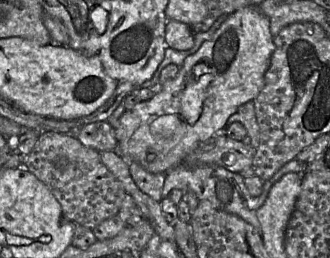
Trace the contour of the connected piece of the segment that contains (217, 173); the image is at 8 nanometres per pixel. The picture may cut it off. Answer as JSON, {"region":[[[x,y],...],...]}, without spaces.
{"region":[[[296,158],[282,166],[271,179],[263,182],[263,191],[261,195],[253,197],[249,194],[244,178],[240,173],[233,173],[225,168],[217,166],[197,166],[188,167],[186,165],[178,165],[166,173],[166,179],[163,184],[161,196],[162,199],[167,198],[174,189],[181,191],[192,191],[199,200],[208,200],[212,205],[222,211],[239,216],[245,222],[249,223],[257,232],[261,232],[261,226],[257,218],[257,210],[266,201],[271,187],[281,179],[286,173],[297,173],[303,175],[307,171],[307,165]]]}

